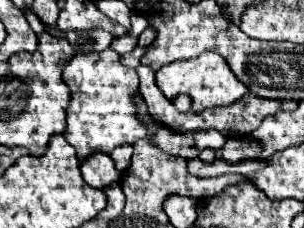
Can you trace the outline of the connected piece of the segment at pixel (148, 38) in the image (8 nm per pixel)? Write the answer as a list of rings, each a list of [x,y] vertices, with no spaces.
[[[148,25],[148,27],[142,31],[142,35],[138,37],[138,49],[136,49],[136,51],[142,51],[140,47],[148,47],[148,45],[152,45],[154,39],[156,39],[156,29],[154,29],[152,25]]]

